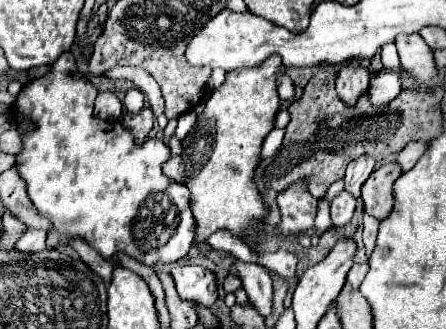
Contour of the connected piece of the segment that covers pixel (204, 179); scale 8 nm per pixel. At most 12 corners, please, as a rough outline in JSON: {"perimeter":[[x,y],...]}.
{"perimeter":[[277,56],[227,72],[183,154],[163,164],[191,192],[197,240],[253,236],[253,188],[279,110]]}

